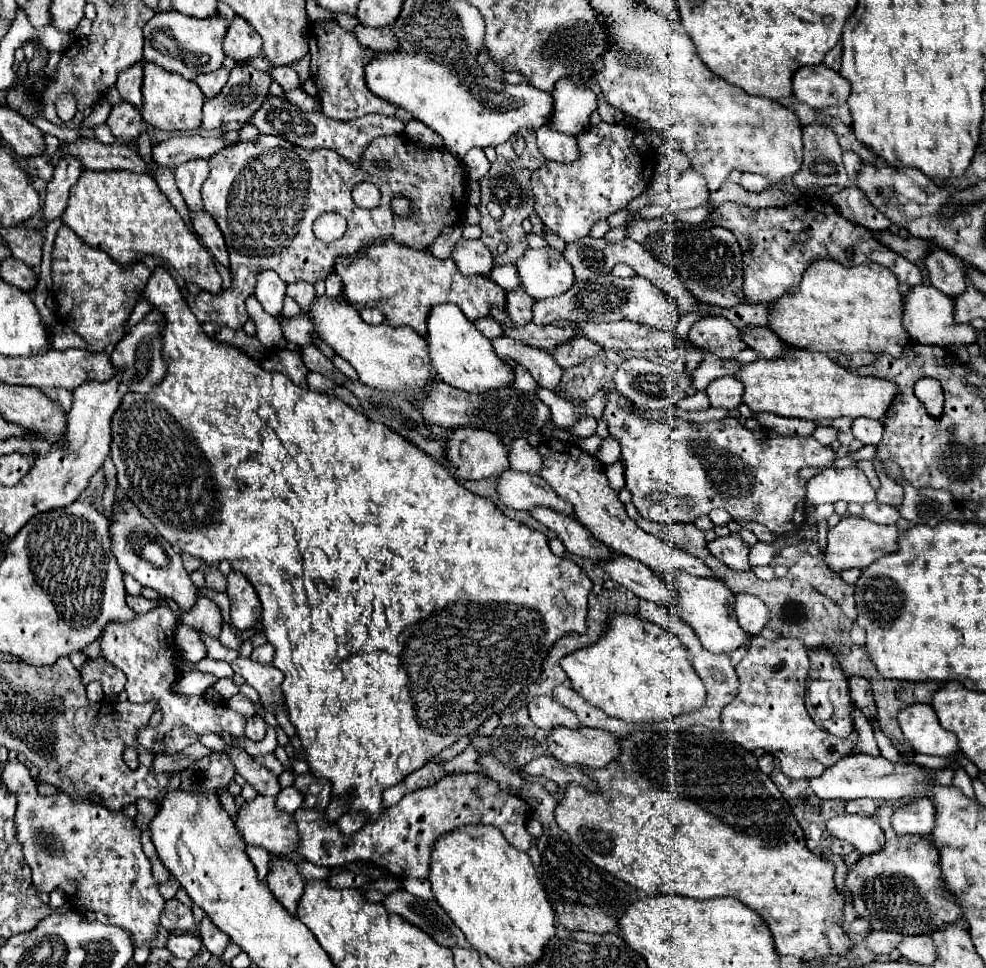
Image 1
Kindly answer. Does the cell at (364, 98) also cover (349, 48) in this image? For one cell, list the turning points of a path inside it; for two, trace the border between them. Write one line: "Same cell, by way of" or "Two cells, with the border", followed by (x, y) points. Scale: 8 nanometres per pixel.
Same cell, by way of (353, 84)

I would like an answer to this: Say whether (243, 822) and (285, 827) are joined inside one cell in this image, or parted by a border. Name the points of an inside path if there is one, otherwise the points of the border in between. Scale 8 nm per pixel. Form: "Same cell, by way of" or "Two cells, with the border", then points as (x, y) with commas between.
Same cell, by way of (262, 828)

